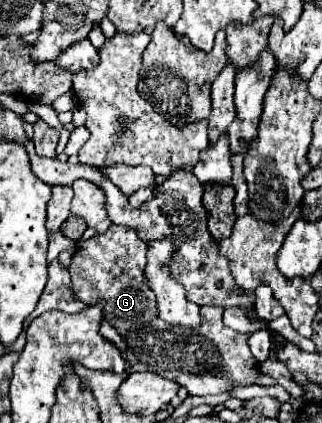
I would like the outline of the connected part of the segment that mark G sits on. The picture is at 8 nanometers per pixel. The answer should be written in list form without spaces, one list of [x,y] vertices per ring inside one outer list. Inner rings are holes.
[[[111,225],[103,235],[95,235],[89,241],[77,241],[77,249],[69,265],[73,291],[87,305],[95,303],[97,299],[103,299],[105,321],[111,323],[121,335],[125,335],[157,317],[155,295],[145,283],[143,275],[145,263],[147,243],[139,239],[137,231],[121,225]]]

